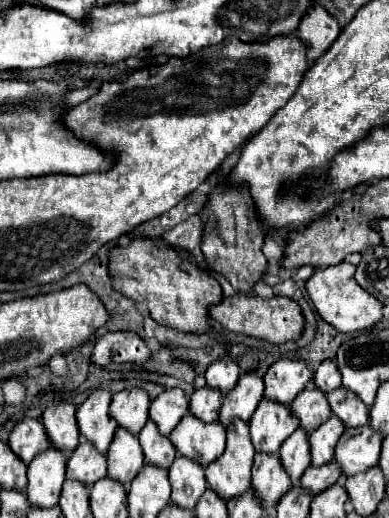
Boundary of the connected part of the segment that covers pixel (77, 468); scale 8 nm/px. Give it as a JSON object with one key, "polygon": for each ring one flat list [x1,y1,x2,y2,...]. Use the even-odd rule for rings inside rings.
{"polygon":[[81,442,67,460,67,478,77,480,85,486,93,486,97,480,107,476,107,458,105,454,95,454,87,442]]}

